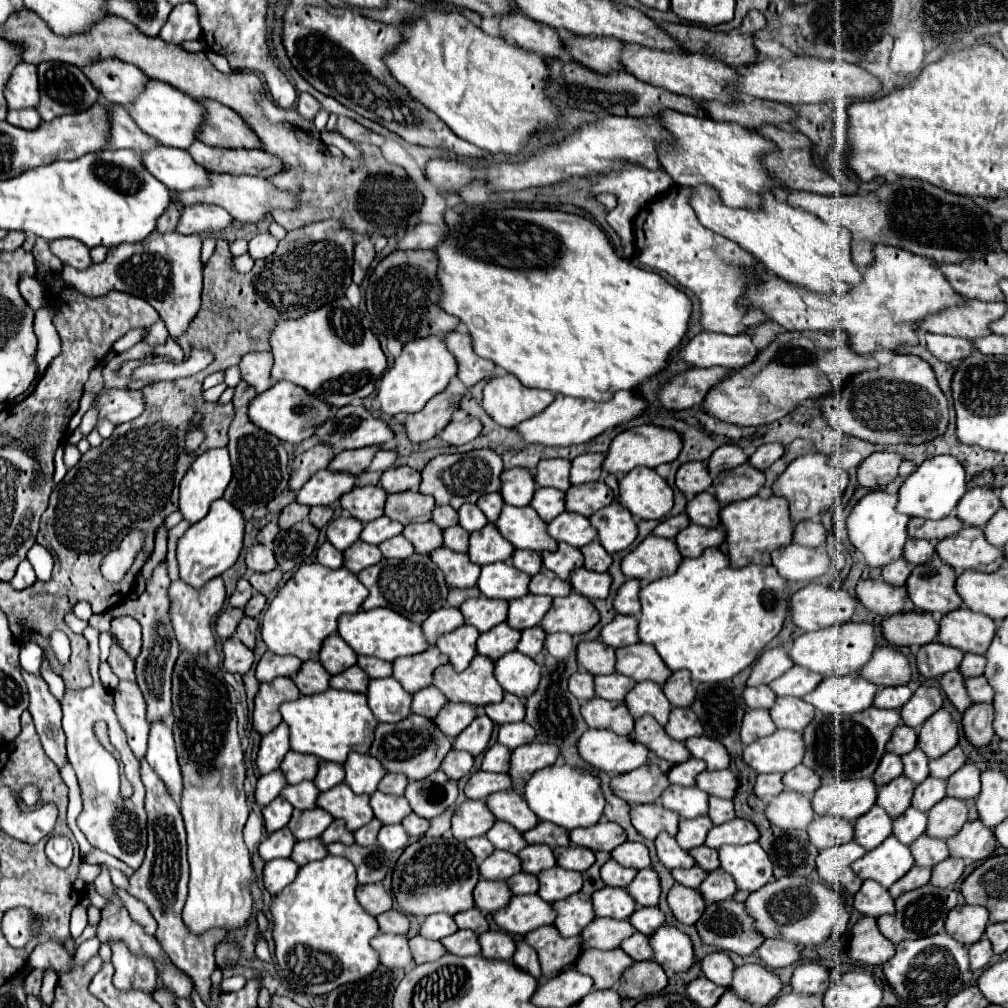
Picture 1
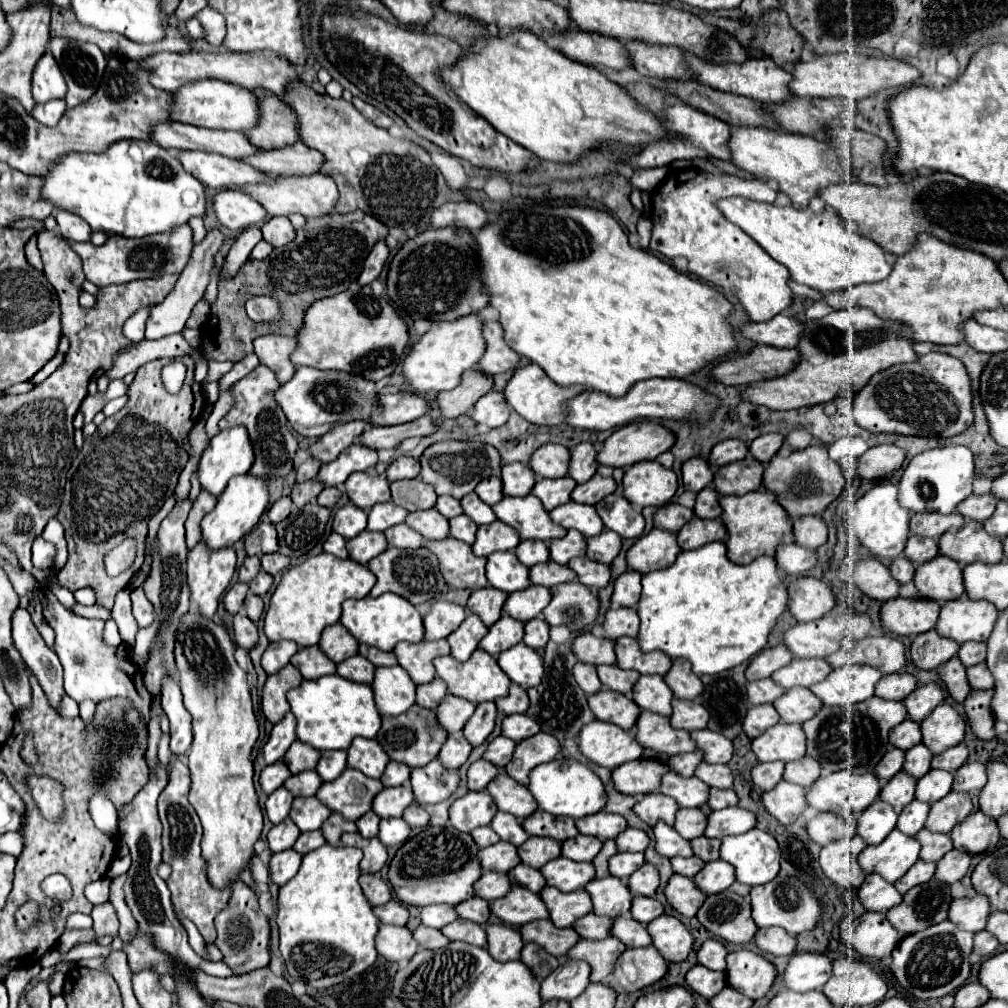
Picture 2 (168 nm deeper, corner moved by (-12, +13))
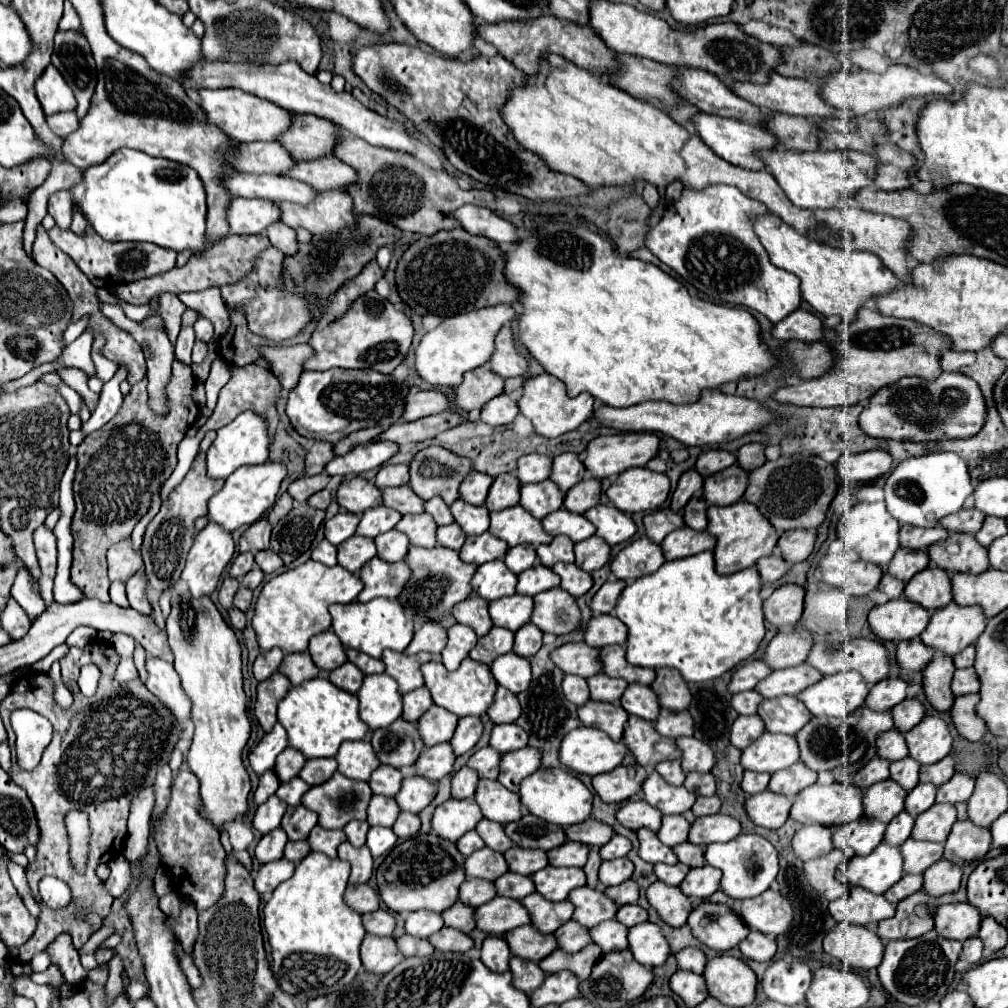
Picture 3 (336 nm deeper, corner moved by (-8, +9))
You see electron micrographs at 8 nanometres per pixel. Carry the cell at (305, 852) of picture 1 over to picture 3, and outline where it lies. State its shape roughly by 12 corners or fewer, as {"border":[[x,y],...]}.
{"border":[[306,840],[288,842],[284,858],[298,864],[310,852]]}

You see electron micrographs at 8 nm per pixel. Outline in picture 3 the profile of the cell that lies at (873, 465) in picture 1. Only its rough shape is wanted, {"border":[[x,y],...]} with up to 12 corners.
{"border":[[886,450],[842,454],[844,484],[872,482],[892,470]]}

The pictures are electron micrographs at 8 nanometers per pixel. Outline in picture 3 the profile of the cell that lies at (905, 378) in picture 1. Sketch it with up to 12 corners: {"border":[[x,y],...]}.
{"border":[[902,378],[860,414],[874,438],[972,438],[986,400],[972,378]]}

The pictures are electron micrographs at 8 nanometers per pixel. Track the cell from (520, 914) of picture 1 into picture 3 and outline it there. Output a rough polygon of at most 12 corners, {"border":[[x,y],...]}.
{"border":[[496,896],[474,910],[476,928],[490,936],[530,924],[528,910]]}

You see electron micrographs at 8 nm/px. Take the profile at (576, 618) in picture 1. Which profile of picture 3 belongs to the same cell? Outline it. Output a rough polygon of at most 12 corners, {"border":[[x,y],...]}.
{"border":[[562,588],[534,596],[532,624],[568,634],[580,608]]}

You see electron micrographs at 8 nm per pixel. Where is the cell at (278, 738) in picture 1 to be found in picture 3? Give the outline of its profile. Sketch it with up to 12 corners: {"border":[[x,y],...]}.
{"border":[[276,724],[250,752],[250,768],[260,776],[274,768],[288,746],[282,724]]}

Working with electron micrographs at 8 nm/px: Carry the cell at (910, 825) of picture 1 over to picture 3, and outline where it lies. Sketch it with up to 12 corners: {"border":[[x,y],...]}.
{"border":[[902,810],[884,832],[884,842],[902,846],[912,832],[914,818]]}

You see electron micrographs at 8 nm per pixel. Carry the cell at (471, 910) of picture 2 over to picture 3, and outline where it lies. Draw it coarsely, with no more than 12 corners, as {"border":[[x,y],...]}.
{"border":[[462,902],[442,912],[444,926],[470,934],[474,910]]}

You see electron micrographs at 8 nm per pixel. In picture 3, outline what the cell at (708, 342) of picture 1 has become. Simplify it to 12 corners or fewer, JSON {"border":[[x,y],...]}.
{"border":[[794,310],[772,330],[778,340],[818,342],[816,314]]}

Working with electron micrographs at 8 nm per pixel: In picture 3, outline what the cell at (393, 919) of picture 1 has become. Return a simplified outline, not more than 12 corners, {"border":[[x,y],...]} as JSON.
{"border":[[386,910],[362,916],[362,926],[374,936],[392,936],[394,916]]}

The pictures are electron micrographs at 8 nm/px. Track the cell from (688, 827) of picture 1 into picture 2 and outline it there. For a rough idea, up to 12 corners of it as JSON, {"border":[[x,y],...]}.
{"border":[[682,808],[676,828],[686,840],[704,834],[708,816],[700,808]]}

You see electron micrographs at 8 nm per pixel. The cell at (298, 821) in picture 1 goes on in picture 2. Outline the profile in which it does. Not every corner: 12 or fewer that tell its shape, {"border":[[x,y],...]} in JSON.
{"border":[[300,796],[290,818],[302,832],[320,830],[332,810]]}

